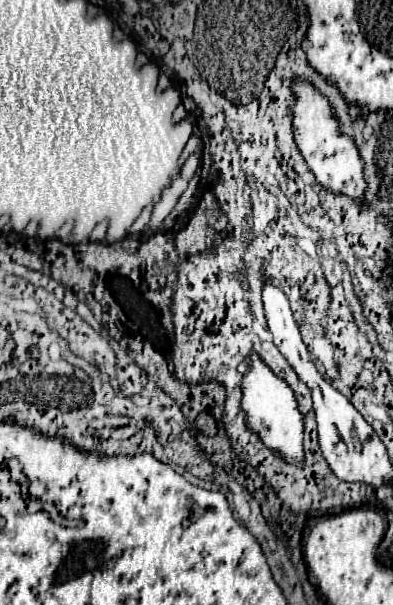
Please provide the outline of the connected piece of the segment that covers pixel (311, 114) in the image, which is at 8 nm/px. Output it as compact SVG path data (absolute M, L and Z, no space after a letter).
M298 84L296 86L298 104L294 108L294 128L296 128L296 142L306 158L310 170L318 178L322 186L326 186L332 192L342 192L352 198L362 198L366 182L362 178L362 160L354 146L354 142L348 136L338 134L338 122L328 106L328 102L318 96L316 88L310 84Z

